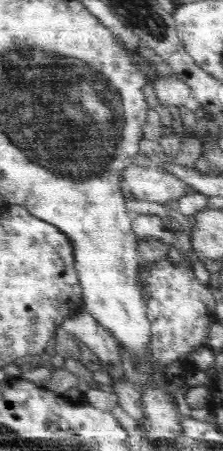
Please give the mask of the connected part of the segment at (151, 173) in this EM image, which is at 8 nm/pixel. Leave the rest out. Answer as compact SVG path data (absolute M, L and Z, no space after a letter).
M130 163L121 172L121 178L137 200L163 205L167 201L188 196L185 192L188 184L155 165L142 167Z

